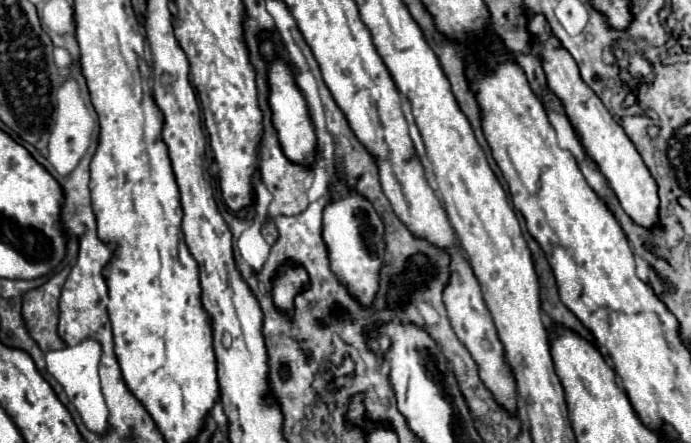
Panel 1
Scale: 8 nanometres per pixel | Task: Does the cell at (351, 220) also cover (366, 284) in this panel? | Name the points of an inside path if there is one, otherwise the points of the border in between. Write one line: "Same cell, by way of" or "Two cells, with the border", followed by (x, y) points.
Same cell, by way of (353, 253)

